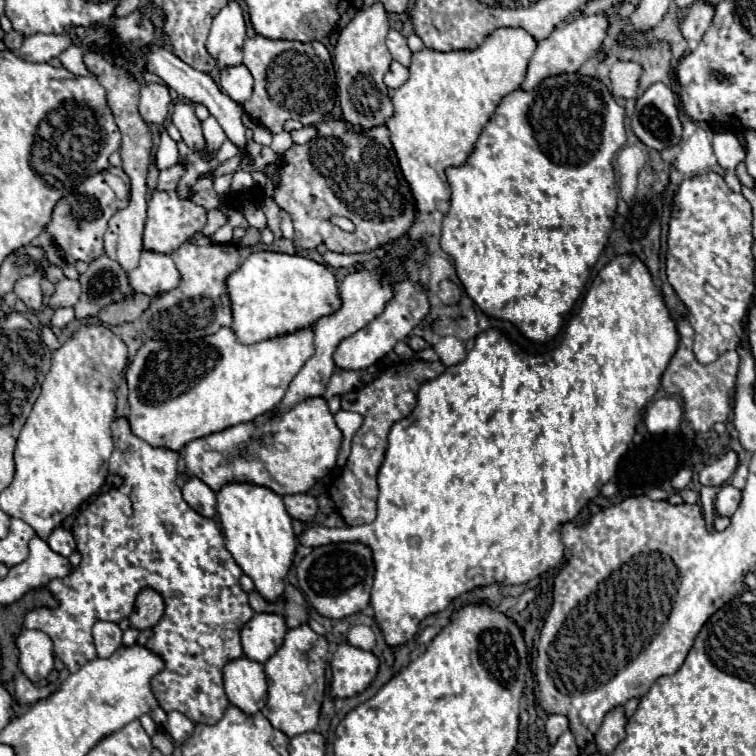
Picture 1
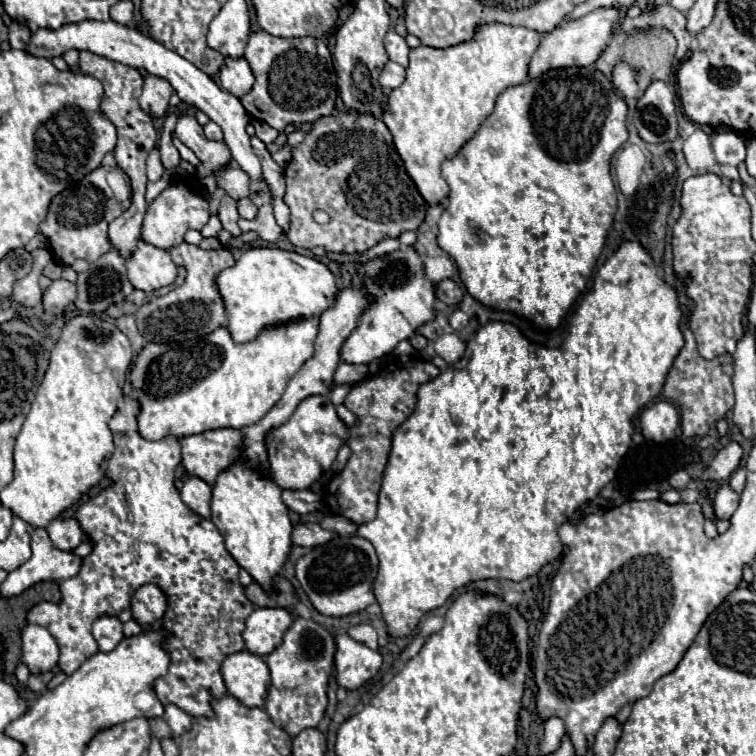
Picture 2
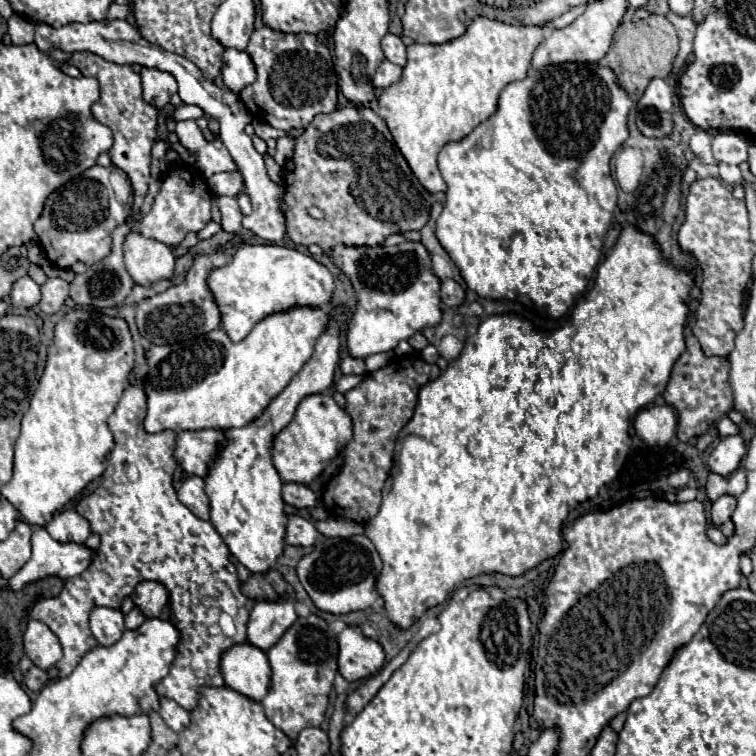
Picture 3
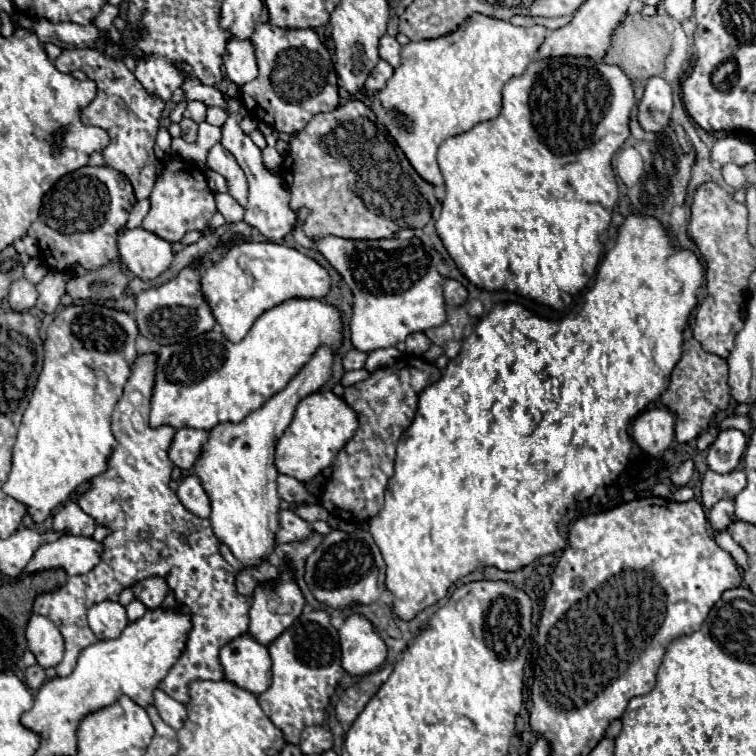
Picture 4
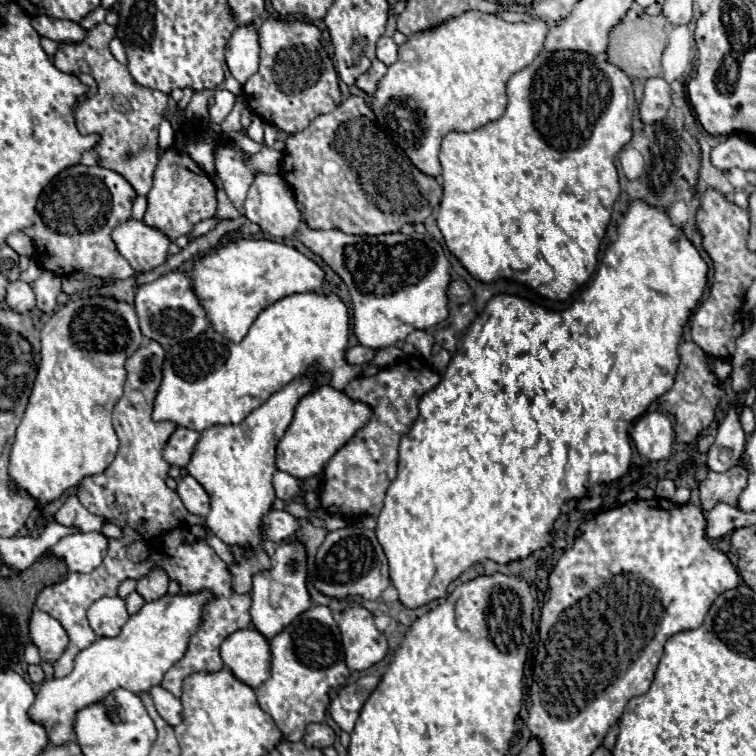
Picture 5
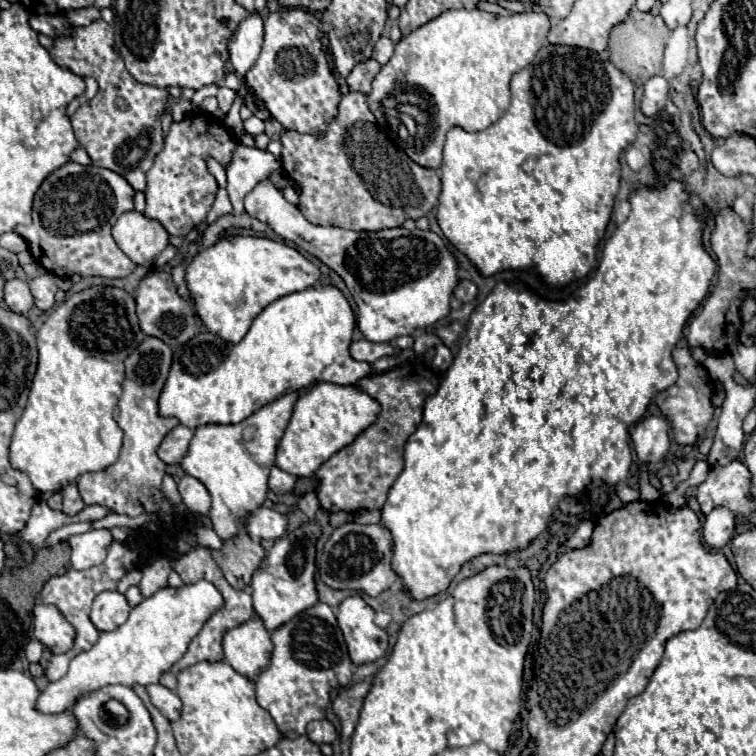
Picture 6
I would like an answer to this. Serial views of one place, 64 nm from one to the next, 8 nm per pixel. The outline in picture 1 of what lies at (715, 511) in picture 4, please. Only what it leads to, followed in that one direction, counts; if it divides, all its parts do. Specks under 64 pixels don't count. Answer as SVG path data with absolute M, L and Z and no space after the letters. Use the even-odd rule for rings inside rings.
M724 484L716 496L716 512L720 516L732 516L740 504L742 492L738 488L734 488L732 484Z

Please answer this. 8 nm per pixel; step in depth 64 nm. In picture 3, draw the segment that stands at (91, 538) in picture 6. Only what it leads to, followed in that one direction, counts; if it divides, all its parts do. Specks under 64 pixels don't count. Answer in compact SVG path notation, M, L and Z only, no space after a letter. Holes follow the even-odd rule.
M36 528L34 534L32 534L32 558L8 580L8 588L10 590L22 590L26 584L48 578L48 576L58 576L62 580L74 578L74 576L78 576L78 574L82 574L86 570L92 556L94 556L94 552L84 548L82 544L74 544L74 542L60 544L54 538L50 538L46 528Z

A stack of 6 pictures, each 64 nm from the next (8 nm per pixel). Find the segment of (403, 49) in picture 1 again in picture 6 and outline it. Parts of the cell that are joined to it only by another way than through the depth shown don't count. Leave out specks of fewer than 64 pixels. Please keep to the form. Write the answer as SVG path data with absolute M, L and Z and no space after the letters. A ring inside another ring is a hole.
M380 36L380 40L376 42L372 58L378 60L380 64L386 64L392 58L392 52L394 52L394 42L388 36Z

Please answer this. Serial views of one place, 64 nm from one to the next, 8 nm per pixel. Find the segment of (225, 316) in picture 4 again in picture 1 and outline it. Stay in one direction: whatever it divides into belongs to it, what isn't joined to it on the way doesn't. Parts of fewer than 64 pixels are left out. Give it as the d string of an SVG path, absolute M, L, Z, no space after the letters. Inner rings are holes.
M252 252L226 280L232 300L232 330L242 344L312 328L320 318L338 312L342 298L334 274L310 258L280 252Z

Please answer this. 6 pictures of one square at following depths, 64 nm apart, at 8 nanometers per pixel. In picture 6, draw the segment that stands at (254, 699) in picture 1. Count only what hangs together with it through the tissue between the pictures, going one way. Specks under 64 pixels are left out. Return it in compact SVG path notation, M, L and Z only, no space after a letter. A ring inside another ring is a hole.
M252 618L228 630L224 634L222 648L224 662L242 676L248 676L248 680L256 680L256 676L268 668L268 656L272 654L270 632L258 618Z

